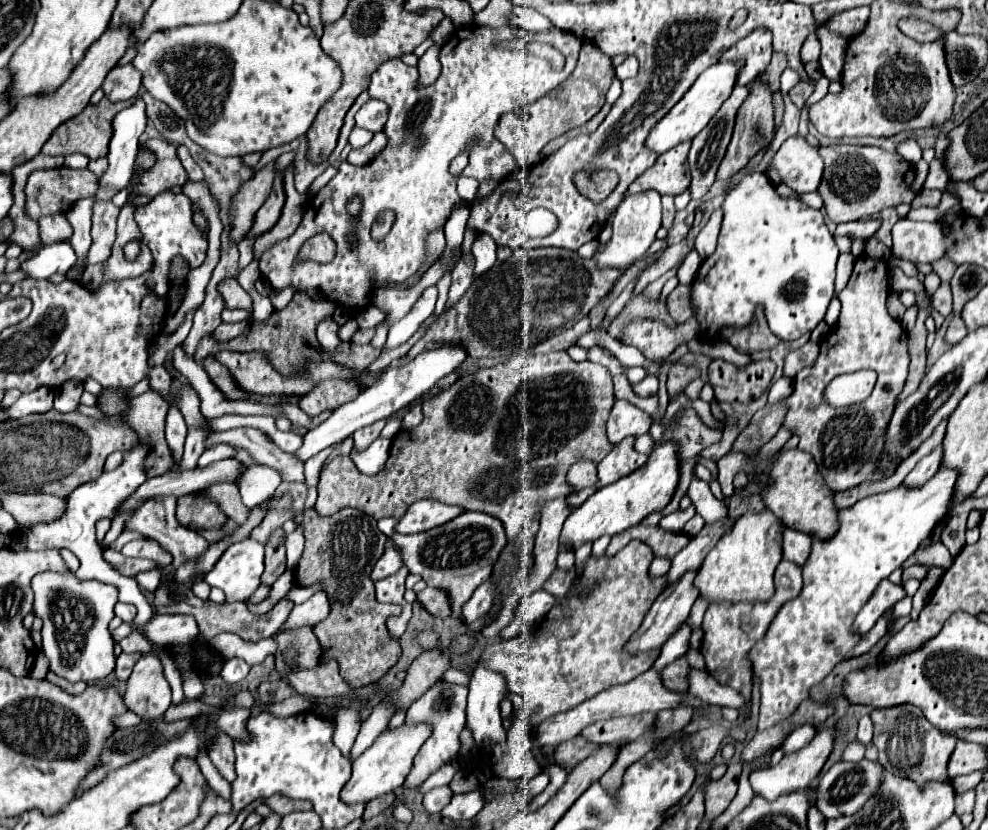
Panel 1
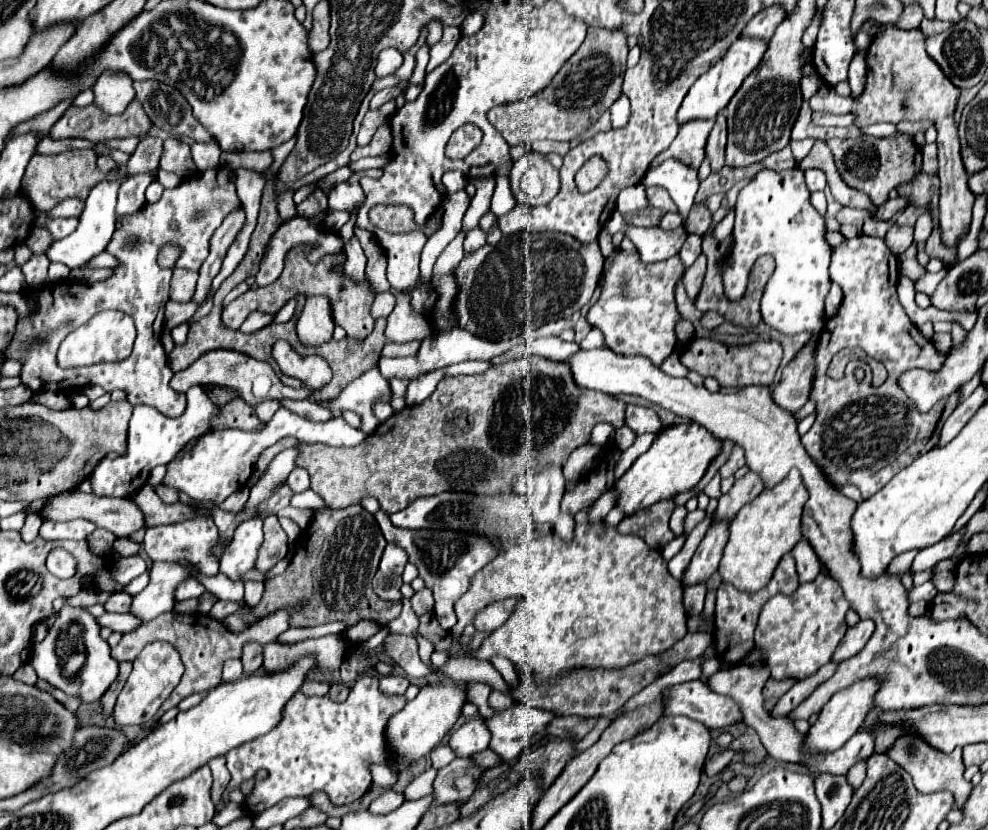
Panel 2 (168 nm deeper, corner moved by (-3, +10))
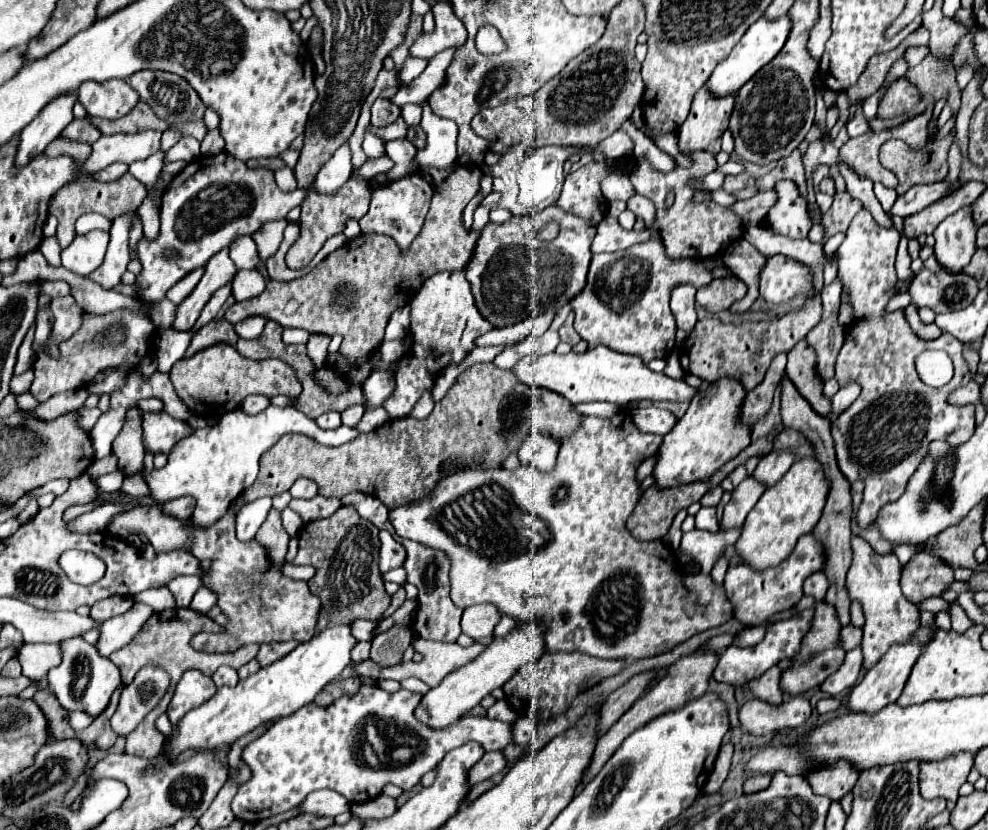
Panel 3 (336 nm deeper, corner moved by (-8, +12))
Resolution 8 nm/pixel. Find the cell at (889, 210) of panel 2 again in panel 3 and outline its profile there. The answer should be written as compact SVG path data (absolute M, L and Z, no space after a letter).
M940 181L940 183L932 183L932 185L914 185L910 191L906 191L902 197L896 199L892 213L900 215L900 217L914 215L914 213L922 211L924 207L932 205L934 201L938 201L940 197L948 195L950 191L954 191L960 185L962 185L962 181L958 181L958 185L952 185L948 181Z

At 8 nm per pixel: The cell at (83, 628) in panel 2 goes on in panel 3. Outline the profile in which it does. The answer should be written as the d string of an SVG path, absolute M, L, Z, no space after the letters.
M80 637L62 641L62 651L64 651L62 663L58 667L50 669L50 673L48 673L50 691L54 691L58 703L66 711L84 711L90 717L98 717L106 709L112 693L122 683L118 667L110 659L100 657L98 651L94 649L94 645L88 645Z

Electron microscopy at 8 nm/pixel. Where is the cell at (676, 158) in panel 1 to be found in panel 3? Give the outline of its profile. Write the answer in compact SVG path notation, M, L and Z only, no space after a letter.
M704 85L692 103L688 119L682 123L678 137L680 137L680 151L720 151L720 137L728 129L730 113L734 109L736 95L716 97Z

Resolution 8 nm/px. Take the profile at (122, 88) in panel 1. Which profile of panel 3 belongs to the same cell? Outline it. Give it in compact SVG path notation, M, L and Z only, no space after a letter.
M110 79L106 83L82 83L82 87L78 87L78 101L88 117L114 121L138 103L138 93L126 81Z

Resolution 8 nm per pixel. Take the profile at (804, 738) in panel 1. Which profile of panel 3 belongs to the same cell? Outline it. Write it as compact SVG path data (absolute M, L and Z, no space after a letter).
M828 697L828 698L821 699L817 703L816 708L820 714L825 714L837 710L841 705L842 702L840 699L837 699L835 697Z

